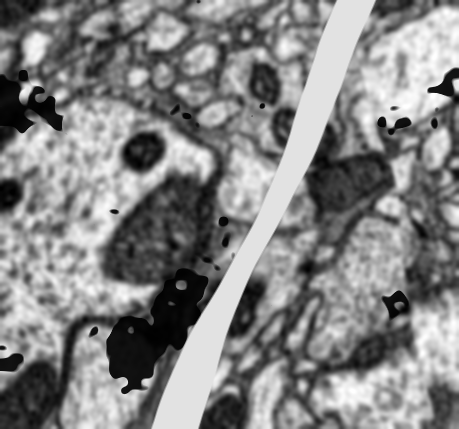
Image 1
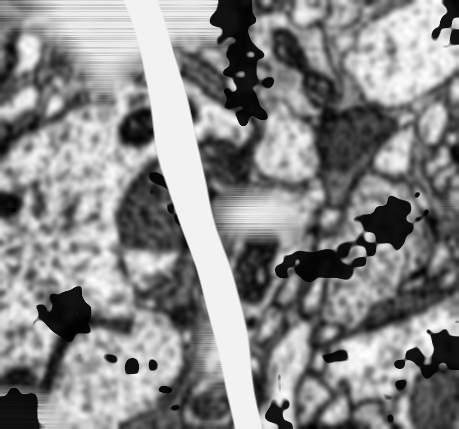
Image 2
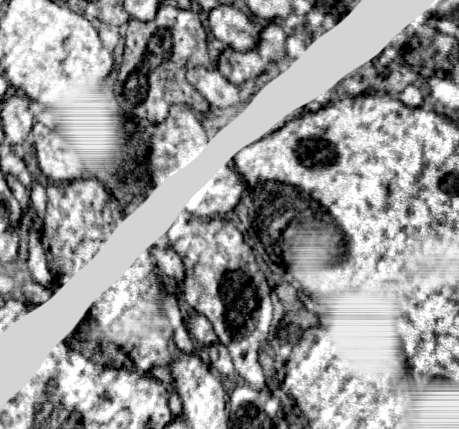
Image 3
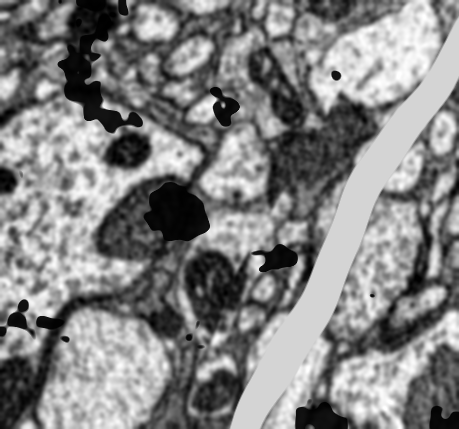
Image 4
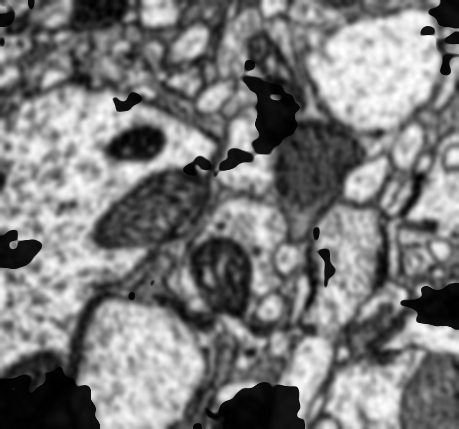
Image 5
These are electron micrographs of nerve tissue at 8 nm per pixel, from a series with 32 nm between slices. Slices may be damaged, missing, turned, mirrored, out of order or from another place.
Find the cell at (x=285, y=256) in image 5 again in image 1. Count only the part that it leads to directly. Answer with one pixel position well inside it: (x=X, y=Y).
(x=327, y=252)

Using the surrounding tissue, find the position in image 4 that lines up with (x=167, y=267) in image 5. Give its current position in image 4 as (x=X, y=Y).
(x=162, y=282)

